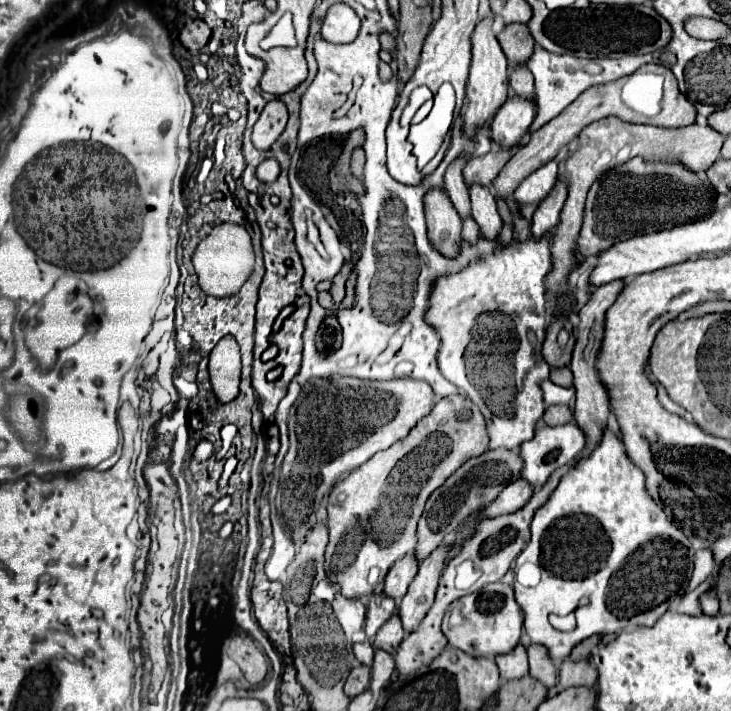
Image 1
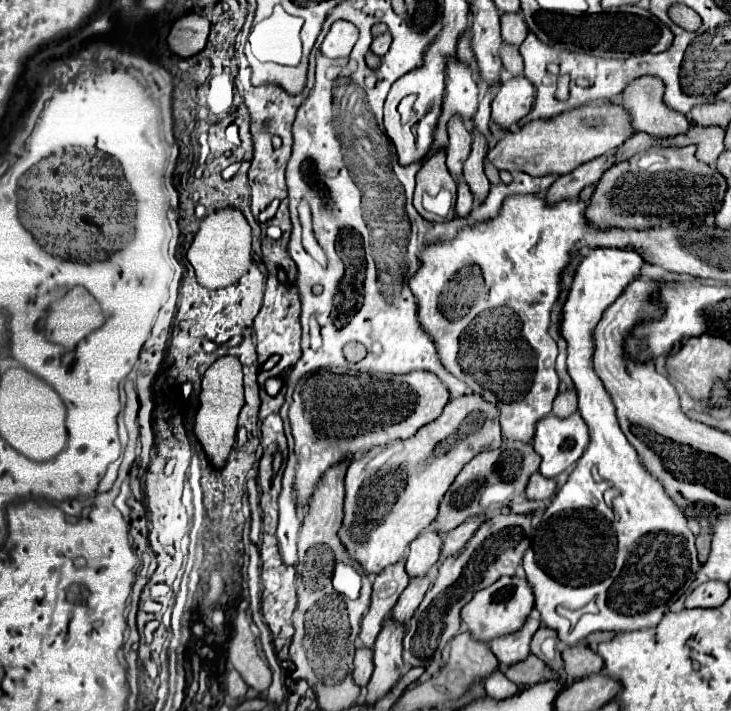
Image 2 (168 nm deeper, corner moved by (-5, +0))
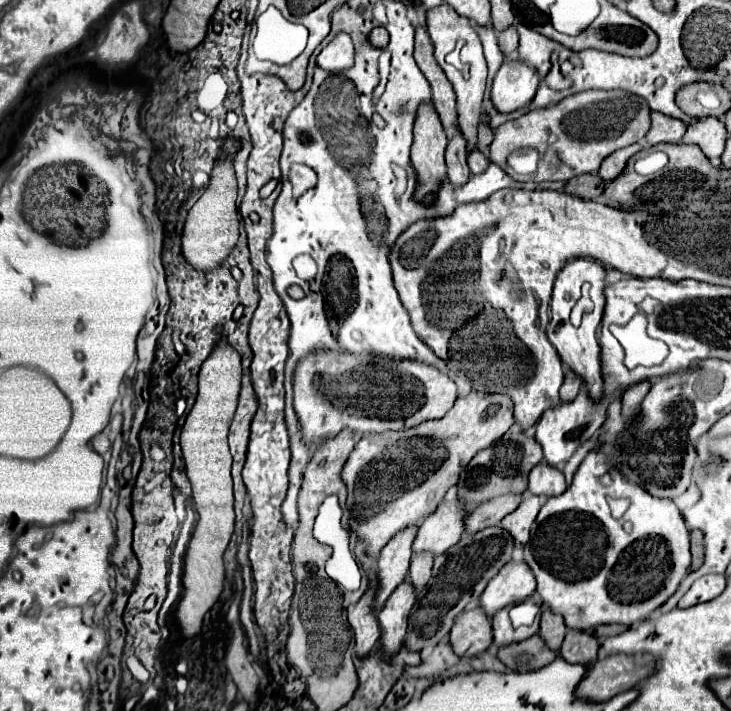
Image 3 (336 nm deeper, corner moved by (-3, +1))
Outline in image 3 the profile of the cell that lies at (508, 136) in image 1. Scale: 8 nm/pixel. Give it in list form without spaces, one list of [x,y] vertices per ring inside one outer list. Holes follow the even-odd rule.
[[[506,59],[498,69],[490,99],[500,113],[512,113],[532,101],[538,87],[538,73],[522,61]]]

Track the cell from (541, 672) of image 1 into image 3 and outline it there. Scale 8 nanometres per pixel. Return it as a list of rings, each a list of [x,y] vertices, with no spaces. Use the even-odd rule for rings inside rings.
[[[550,611],[542,613],[542,621],[540,621],[540,631],[538,631],[540,639],[544,639],[546,647],[552,651],[558,651],[562,645],[562,639],[566,635],[566,625],[564,619],[560,615],[552,615]]]

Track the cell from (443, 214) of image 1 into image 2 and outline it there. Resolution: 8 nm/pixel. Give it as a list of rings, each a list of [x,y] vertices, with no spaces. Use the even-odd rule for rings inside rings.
[[[440,148],[438,152],[426,156],[422,160],[422,166],[416,174],[416,190],[414,190],[414,208],[430,222],[442,222],[442,220],[452,220],[454,212],[448,218],[440,218],[434,216],[430,212],[426,212],[422,208],[422,194],[430,192],[436,194],[440,188],[446,188],[452,192],[452,196],[456,196],[456,180],[450,176],[448,168],[446,168],[446,152]]]

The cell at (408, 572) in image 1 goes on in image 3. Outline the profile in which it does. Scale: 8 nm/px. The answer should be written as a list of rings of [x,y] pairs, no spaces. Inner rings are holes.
[[[442,501],[442,505],[424,519],[418,527],[416,539],[412,543],[412,551],[428,551],[432,555],[440,555],[448,551],[454,543],[460,541],[462,535],[462,519],[464,519],[464,503]]]

